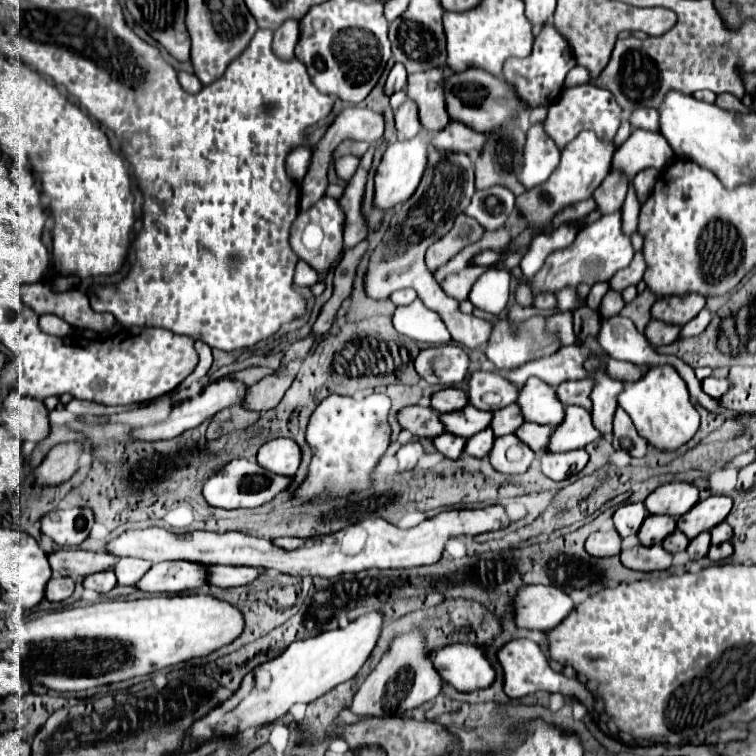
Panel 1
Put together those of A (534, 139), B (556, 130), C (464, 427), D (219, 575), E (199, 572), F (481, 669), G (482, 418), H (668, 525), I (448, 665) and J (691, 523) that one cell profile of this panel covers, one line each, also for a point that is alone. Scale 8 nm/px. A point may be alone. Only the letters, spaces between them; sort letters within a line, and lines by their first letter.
A
B
C G
D
E
F I
H
J

